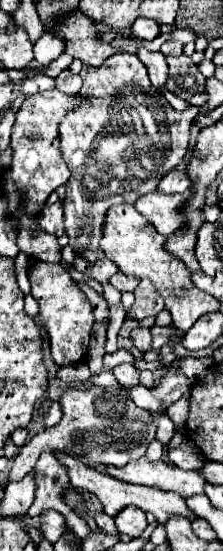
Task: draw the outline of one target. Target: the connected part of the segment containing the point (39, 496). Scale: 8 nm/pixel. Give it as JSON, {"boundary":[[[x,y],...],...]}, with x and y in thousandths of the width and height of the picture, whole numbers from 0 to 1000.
{"boundary":[[[197,819],[152,848],[152,858],[170,866],[170,887],[161,887],[161,909],[117,931],[117,953],[179,964],[179,931],[206,924],[251,924],[278,935],[296,931],[305,917],[287,917],[278,898],[314,884],[296,844],[260,837],[260,829],[233,819]]]}

